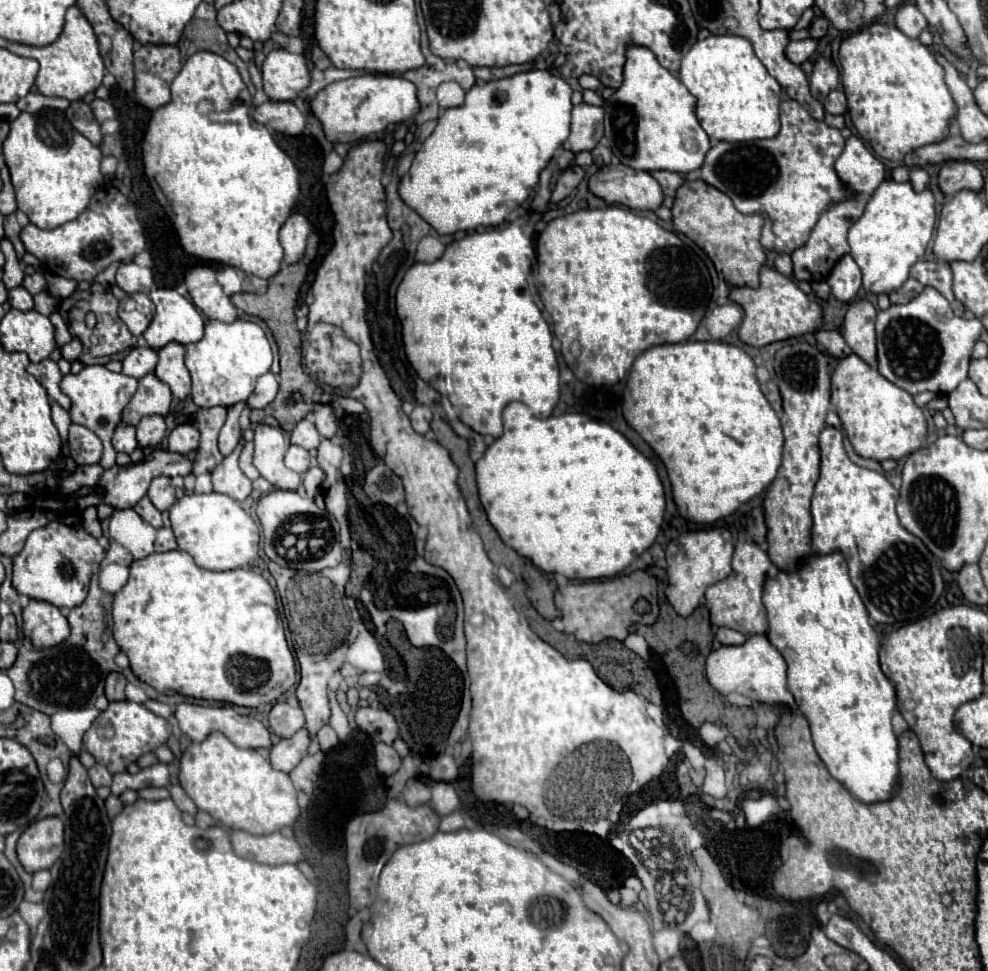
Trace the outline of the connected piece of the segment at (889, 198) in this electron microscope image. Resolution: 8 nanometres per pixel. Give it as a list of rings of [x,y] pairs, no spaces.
[[[883,181],[871,195],[865,213],[849,229],[851,257],[861,269],[863,289],[869,293],[893,293],[909,277],[913,263],[923,259],[935,227],[935,199],[929,189],[915,193],[911,183]]]

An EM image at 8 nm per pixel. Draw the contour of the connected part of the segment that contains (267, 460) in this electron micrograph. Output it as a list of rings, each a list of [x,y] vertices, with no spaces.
[[[255,425],[255,453],[253,465],[273,487],[277,489],[297,489],[301,483],[301,475],[287,469],[283,465],[283,457],[287,453],[287,441],[281,429],[269,425]]]

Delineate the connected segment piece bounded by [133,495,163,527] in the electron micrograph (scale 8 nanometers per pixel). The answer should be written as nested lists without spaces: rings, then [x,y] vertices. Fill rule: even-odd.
[[[145,495],[135,507],[133,507],[147,523],[151,523],[153,527],[161,527],[163,521],[161,521],[161,511],[151,503],[151,499]]]

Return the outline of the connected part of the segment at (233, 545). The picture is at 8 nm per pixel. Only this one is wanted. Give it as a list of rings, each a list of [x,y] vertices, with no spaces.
[[[223,493],[183,495],[169,509],[169,517],[179,549],[189,553],[203,569],[229,571],[239,567],[251,567],[259,553],[259,529],[255,521],[241,509],[235,499]]]

